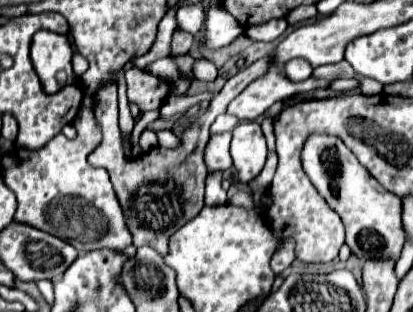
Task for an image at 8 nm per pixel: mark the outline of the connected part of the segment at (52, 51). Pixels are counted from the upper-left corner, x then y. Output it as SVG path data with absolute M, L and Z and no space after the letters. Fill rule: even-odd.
M39 30L31 40L31 62L45 92L55 94L67 84L77 82L77 76L71 68L73 48L65 34Z

